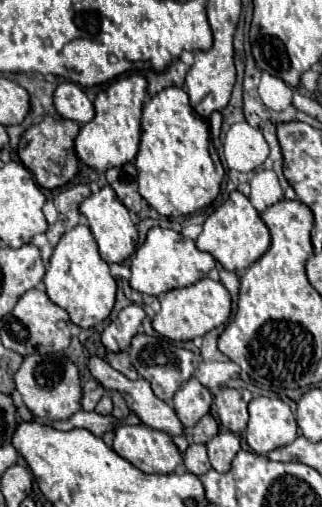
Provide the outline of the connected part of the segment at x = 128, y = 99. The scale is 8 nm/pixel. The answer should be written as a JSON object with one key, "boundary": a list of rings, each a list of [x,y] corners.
{"boundary":[[[141,74],[117,78],[95,98],[95,118],[81,126],[75,140],[75,150],[81,162],[105,172],[111,166],[123,166],[135,160],[141,136],[141,106],[145,100],[147,80]]]}

